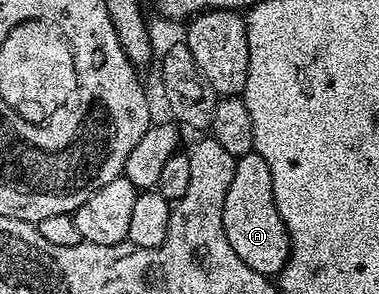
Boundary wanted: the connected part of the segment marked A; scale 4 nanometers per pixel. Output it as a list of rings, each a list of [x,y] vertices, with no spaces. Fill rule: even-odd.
[[[255,151],[236,157],[236,161],[235,178],[231,178],[227,198],[223,198],[223,230],[227,234],[227,242],[231,242],[231,250],[235,250],[235,254],[239,254],[239,258],[243,258],[243,262],[247,262],[251,270],[273,278],[285,268],[285,263],[289,260],[289,235],[275,206],[275,194],[271,190],[271,170]]]

